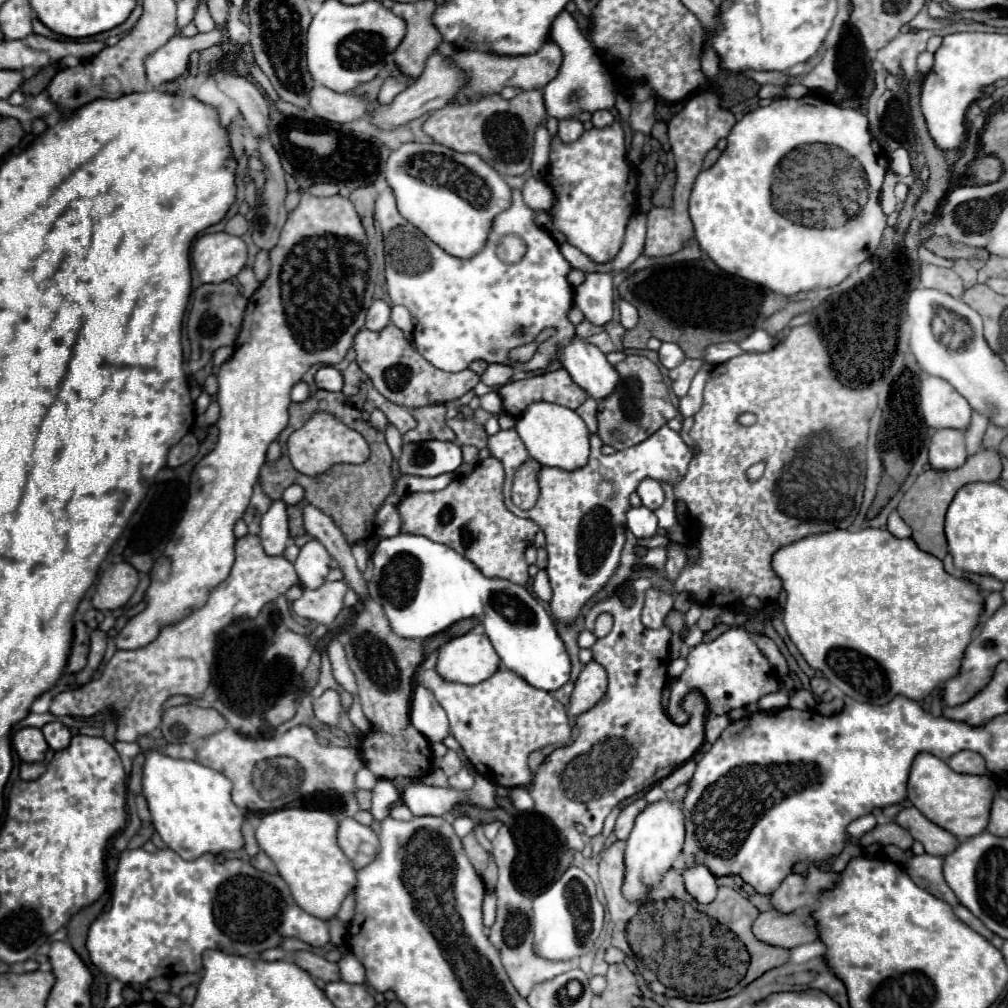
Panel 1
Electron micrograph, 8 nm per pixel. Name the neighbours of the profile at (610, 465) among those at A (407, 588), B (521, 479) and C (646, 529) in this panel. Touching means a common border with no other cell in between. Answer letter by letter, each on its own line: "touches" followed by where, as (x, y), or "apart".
A: touches (552, 617)
B: touches (511, 488)
C: touches (625, 517)

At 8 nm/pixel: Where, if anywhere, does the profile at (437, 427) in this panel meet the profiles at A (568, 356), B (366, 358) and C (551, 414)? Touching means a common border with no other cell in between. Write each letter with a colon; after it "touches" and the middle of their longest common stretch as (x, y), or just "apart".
A: apart
B: touches (428, 405)
C: apart

